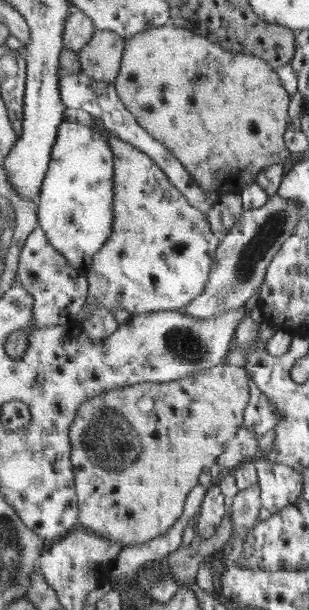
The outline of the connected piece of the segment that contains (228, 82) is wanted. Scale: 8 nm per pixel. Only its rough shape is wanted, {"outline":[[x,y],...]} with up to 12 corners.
{"outline":[[170,22],[115,81],[200,185],[290,157],[291,95],[256,55]]}

